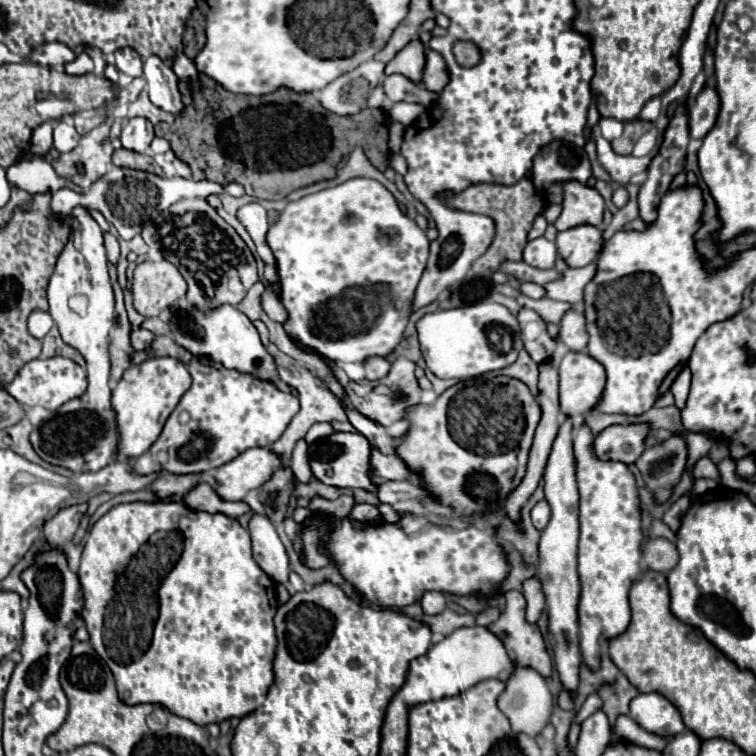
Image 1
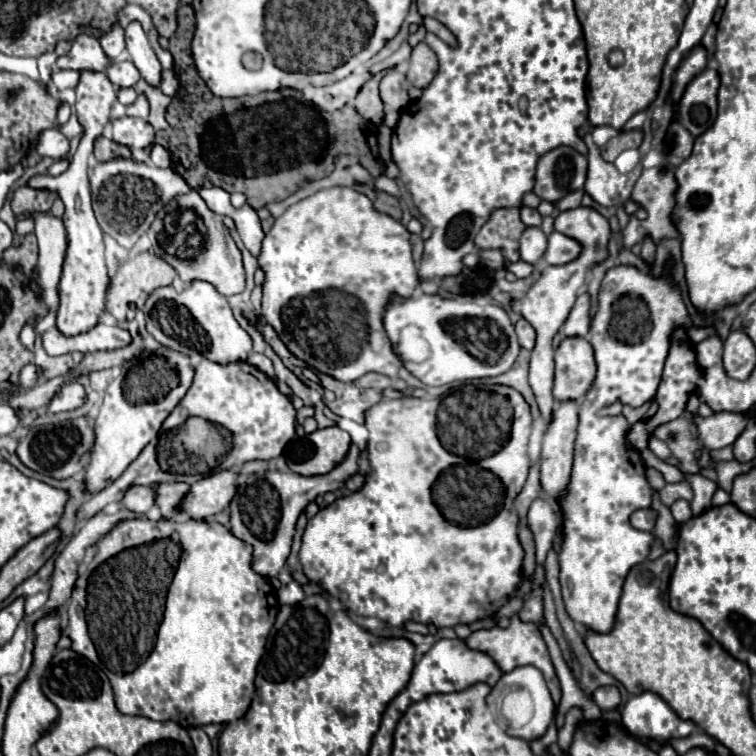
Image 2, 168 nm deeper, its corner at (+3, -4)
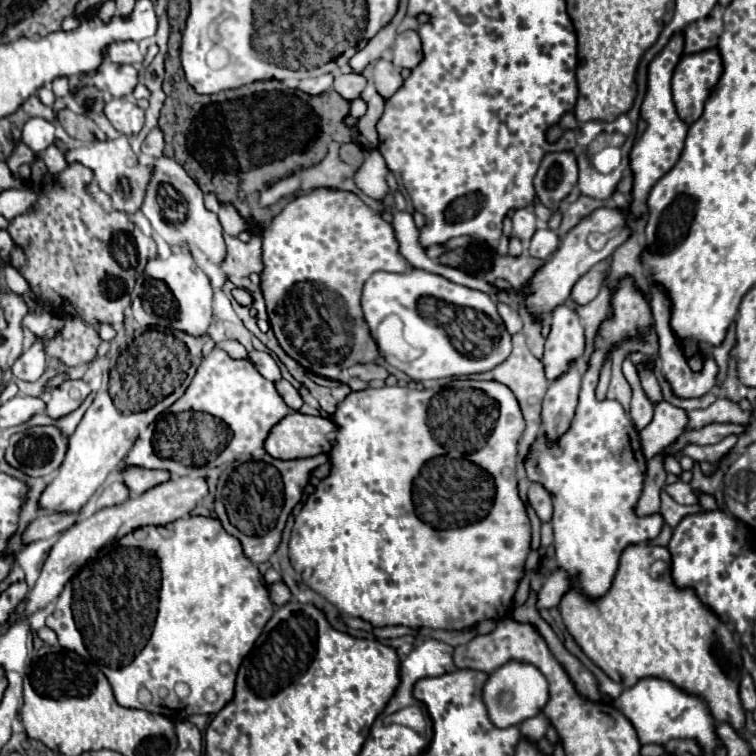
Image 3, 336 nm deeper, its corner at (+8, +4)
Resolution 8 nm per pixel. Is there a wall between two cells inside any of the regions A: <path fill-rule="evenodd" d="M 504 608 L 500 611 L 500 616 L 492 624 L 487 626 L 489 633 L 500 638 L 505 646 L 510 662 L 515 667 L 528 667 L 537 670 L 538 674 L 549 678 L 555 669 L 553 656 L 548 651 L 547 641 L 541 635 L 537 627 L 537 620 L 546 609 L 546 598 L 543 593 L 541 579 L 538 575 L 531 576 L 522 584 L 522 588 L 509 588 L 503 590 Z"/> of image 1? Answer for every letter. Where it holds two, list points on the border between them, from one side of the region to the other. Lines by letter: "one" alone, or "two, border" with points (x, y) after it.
A: two, border (521, 588), (520, 590), (525, 600), (525, 618), (534, 624)

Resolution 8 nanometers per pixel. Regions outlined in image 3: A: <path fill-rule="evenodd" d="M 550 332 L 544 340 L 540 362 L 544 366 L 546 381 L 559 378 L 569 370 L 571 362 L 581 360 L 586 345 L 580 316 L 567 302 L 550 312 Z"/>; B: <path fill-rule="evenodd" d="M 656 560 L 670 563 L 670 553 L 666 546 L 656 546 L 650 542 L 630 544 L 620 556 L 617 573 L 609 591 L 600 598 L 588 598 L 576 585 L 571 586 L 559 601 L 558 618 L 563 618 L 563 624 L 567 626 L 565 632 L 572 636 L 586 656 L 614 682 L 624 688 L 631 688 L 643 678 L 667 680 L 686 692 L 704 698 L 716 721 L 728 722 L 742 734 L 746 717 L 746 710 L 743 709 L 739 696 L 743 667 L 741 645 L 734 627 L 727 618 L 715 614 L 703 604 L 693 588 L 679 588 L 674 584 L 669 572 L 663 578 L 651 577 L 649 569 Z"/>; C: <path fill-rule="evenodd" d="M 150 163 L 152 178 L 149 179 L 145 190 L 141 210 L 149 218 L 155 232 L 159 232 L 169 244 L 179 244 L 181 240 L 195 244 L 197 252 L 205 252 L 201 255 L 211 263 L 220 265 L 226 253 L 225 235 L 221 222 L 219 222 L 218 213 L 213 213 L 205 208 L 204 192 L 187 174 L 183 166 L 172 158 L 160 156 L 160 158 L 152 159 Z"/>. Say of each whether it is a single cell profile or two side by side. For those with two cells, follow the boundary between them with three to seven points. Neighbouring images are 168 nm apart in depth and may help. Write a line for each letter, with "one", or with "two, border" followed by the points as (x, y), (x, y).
A: one
B: one
C: one

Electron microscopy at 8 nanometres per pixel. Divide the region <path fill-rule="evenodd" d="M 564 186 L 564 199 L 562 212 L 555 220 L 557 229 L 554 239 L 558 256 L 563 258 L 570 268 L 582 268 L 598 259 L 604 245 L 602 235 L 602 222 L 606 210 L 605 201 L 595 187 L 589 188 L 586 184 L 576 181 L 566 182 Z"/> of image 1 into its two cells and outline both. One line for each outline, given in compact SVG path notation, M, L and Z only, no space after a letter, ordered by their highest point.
M576 181L566 182L563 186L563 211L554 223L557 231L583 225L602 228L606 206L595 187L589 188Z
M591 225L557 231L554 239L558 256L570 268L582 268L598 259L604 245L602 229Z

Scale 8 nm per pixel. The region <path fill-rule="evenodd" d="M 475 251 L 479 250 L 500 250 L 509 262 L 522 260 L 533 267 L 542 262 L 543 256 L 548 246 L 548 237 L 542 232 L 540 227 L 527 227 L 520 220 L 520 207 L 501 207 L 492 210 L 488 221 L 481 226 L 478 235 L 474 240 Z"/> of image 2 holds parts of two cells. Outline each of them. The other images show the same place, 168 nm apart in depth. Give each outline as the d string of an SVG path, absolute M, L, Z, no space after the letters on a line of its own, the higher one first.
M520 207L494 209L475 236L474 250L500 250L509 262L516 263L520 260L520 237L526 228L520 220Z
M527 227L519 241L520 260L533 267L542 262L548 246L548 237L540 227Z

